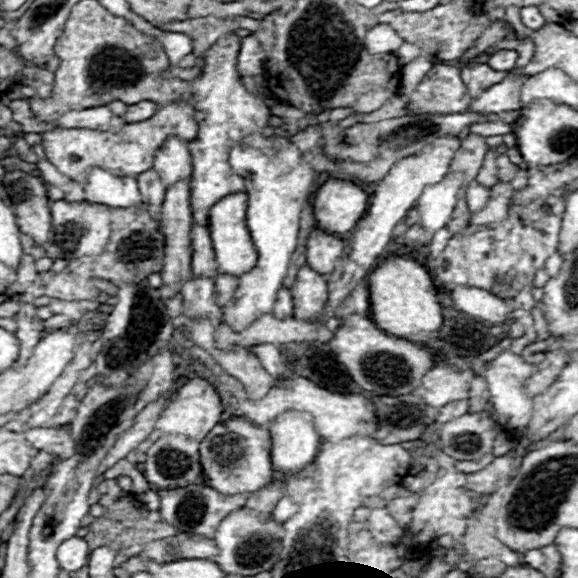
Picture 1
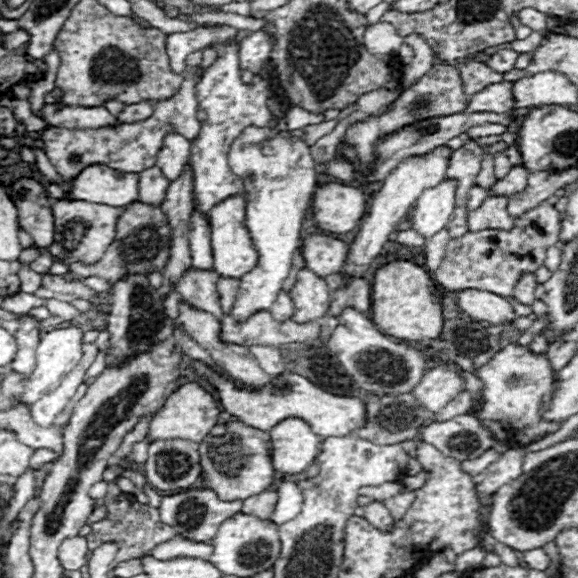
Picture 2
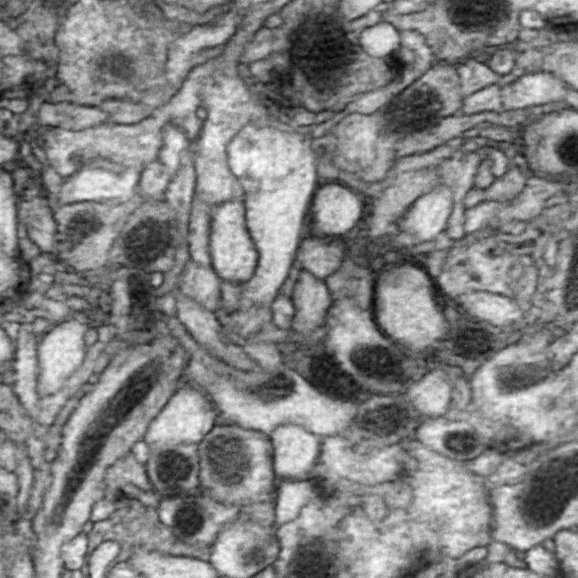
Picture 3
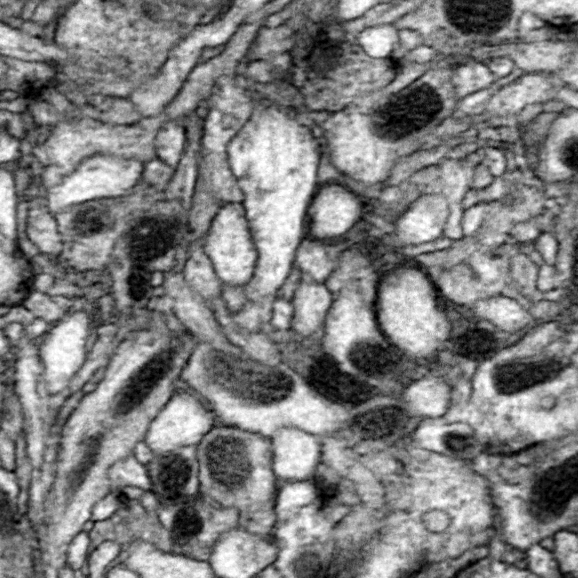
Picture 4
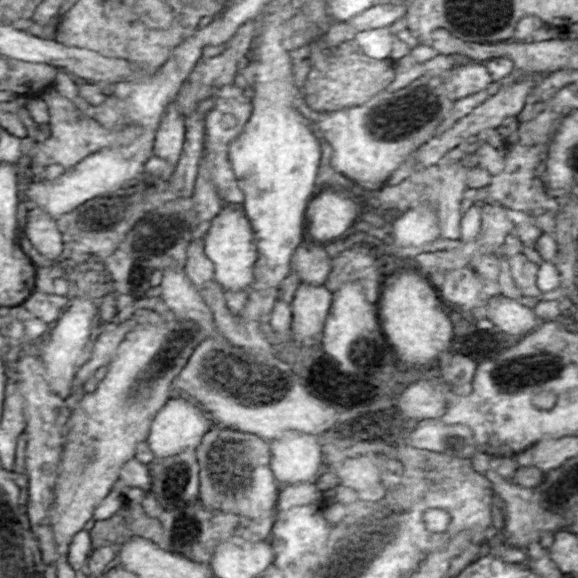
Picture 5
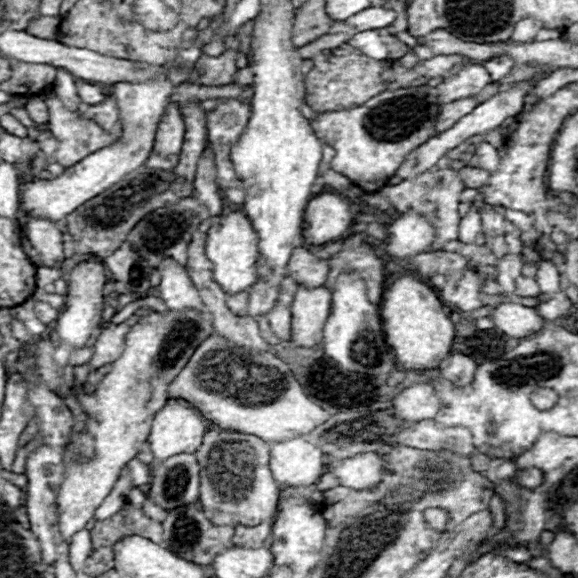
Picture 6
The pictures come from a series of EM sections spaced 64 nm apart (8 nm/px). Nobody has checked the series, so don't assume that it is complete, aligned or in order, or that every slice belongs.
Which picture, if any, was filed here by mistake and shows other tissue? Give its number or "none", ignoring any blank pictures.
none

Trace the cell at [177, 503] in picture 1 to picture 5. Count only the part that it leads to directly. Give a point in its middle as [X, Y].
[194, 532]

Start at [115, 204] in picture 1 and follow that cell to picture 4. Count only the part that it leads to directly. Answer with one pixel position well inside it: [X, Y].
[101, 177]

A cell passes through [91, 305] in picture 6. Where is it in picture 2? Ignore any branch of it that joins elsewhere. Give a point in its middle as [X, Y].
[60, 351]

